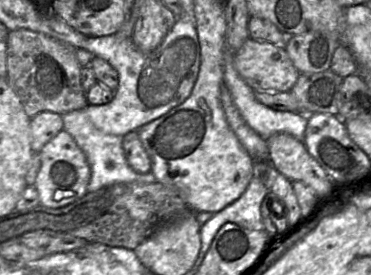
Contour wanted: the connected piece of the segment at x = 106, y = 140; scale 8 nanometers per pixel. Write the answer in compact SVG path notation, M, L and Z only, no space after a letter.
M74 110L62 114L63 130L72 136L78 147L85 154L91 169L91 177L87 186L87 192L93 192L105 186L116 183L153 183L153 173L139 173L133 170L127 163L122 147L123 136L110 135L98 130L88 119L84 110Z

